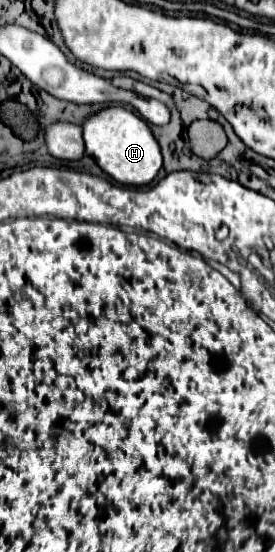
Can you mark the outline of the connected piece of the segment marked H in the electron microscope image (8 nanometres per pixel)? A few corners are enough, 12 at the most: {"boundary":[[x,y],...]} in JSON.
{"boundary":[[123,106],[83,122],[87,154],[119,184],[163,164],[149,126]]}

